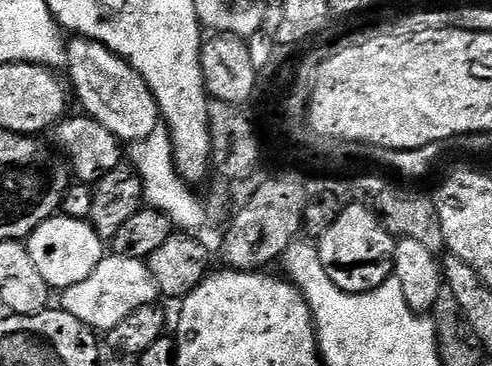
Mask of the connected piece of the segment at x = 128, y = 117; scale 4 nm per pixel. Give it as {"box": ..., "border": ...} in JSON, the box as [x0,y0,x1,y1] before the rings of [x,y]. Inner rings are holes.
{"box":[66,38,160,144],"border":[[[83,38],[71,39],[66,47],[66,73],[70,76],[69,83],[72,82],[73,93],[75,97],[77,94],[85,115],[101,122],[102,126],[126,144],[144,140],[157,131],[160,115],[152,91],[125,60],[114,55],[104,44]]]}

